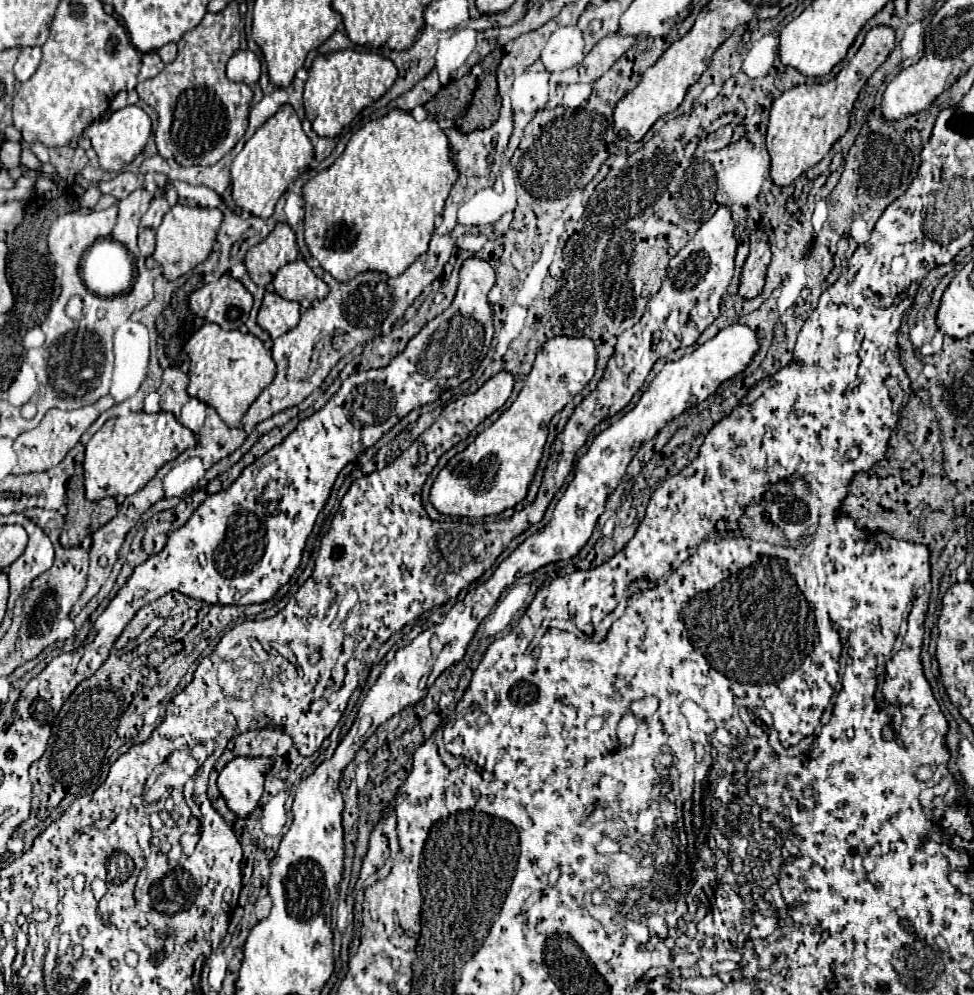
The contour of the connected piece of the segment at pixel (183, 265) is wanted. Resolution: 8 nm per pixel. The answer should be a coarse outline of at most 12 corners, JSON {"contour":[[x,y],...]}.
{"contour":[[173,206],[153,258],[177,280],[213,250],[223,214]]}

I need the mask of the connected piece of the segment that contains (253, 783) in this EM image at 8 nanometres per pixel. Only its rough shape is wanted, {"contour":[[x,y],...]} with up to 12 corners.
{"contour":[[237,756],[217,786],[237,818],[257,808],[273,758]]}

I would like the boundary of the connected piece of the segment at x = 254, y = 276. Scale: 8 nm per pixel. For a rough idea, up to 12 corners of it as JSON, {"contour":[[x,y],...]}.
{"contour":[[277,228],[247,252],[251,280],[265,288],[297,260],[295,232]]}

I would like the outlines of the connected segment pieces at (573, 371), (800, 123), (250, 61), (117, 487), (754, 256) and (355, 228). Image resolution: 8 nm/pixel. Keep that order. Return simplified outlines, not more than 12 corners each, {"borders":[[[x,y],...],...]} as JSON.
{"borders":[[[555,336],[495,424],[431,488],[447,516],[519,504],[551,418],[593,378],[587,336]],[[875,26],[831,82],[773,102],[771,178],[793,184],[847,132],[871,74],[895,48]],[[239,50],[227,62],[227,78],[253,84],[261,74],[259,58]],[[171,412],[107,420],[85,448],[85,498],[139,492],[193,448]],[[751,234],[739,294],[757,298],[771,262],[769,236]],[[371,120],[303,186],[339,282],[427,250],[457,170],[439,124]]]}

